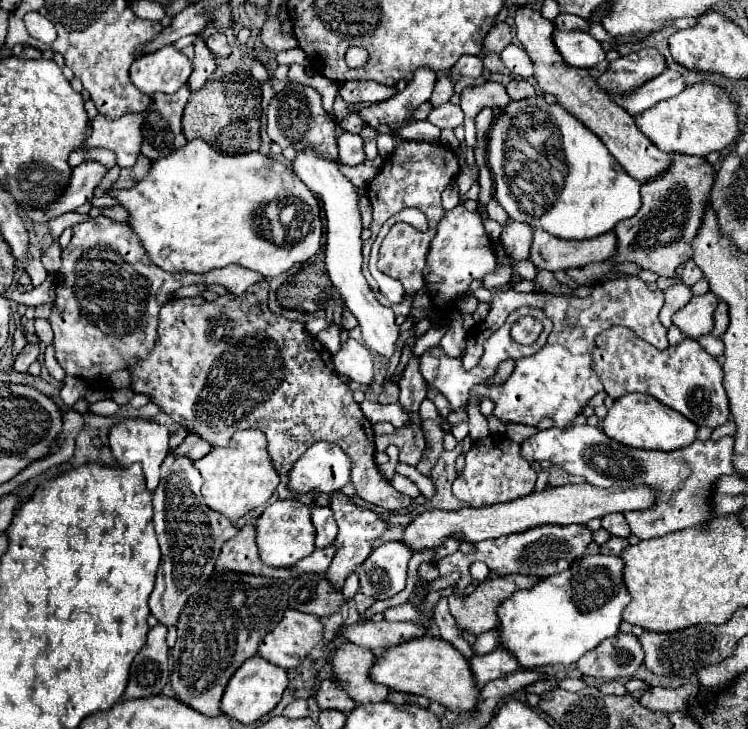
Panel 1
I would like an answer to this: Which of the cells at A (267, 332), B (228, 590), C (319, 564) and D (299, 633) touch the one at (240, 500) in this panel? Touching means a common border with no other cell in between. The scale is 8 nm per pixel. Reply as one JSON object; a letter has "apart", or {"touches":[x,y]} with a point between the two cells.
{"A":{"touches":[266,440]},"B":"apart","C":"apart","D":"apart"}

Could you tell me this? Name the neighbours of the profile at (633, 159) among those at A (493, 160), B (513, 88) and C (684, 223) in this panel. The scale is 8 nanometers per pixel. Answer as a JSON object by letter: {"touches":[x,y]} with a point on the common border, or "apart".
{"A":{"touches":[601,140]},"B":{"touches":[535,86]},"C":{"touches":[660,172]}}

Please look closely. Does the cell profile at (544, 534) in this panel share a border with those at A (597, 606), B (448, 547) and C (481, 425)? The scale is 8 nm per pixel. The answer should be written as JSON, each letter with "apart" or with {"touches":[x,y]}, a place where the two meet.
{"A":{"touches":[562,571]},"B":{"touches":[446,555]},"C":"apart"}

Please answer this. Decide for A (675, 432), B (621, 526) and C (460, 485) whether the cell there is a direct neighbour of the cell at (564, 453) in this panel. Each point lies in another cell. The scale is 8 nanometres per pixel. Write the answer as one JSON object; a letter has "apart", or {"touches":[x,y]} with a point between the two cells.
{"A":{"touches":[642,448]},"B":{"touches":[627,523]},"C":{"touches":[520,455]}}

